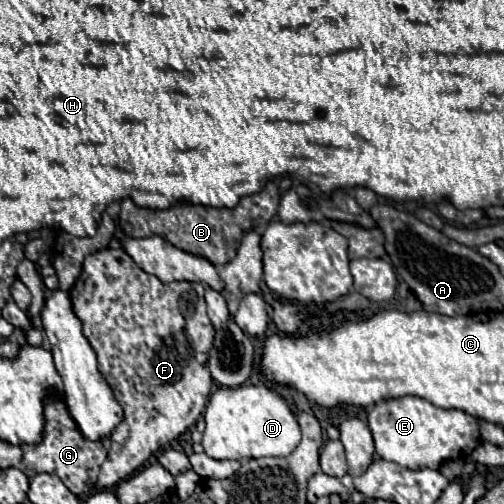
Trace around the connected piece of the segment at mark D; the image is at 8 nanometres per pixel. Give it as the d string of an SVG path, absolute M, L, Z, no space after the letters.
M241 385L217 389L205 409L203 449L211 459L251 459L287 457L301 441L301 429L281 395L265 385Z

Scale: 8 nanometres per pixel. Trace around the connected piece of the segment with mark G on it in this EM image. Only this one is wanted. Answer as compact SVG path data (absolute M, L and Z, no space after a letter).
M51 399L45 405L45 435L39 445L21 445L21 461L19 469L27 473L27 477L33 477L37 473L55 473L71 493L75 495L89 495L95 489L95 481L99 475L99 467L103 465L107 451L109 451L109 439L103 441L87 441L83 433L79 431L77 423L71 419L67 405L61 399Z

